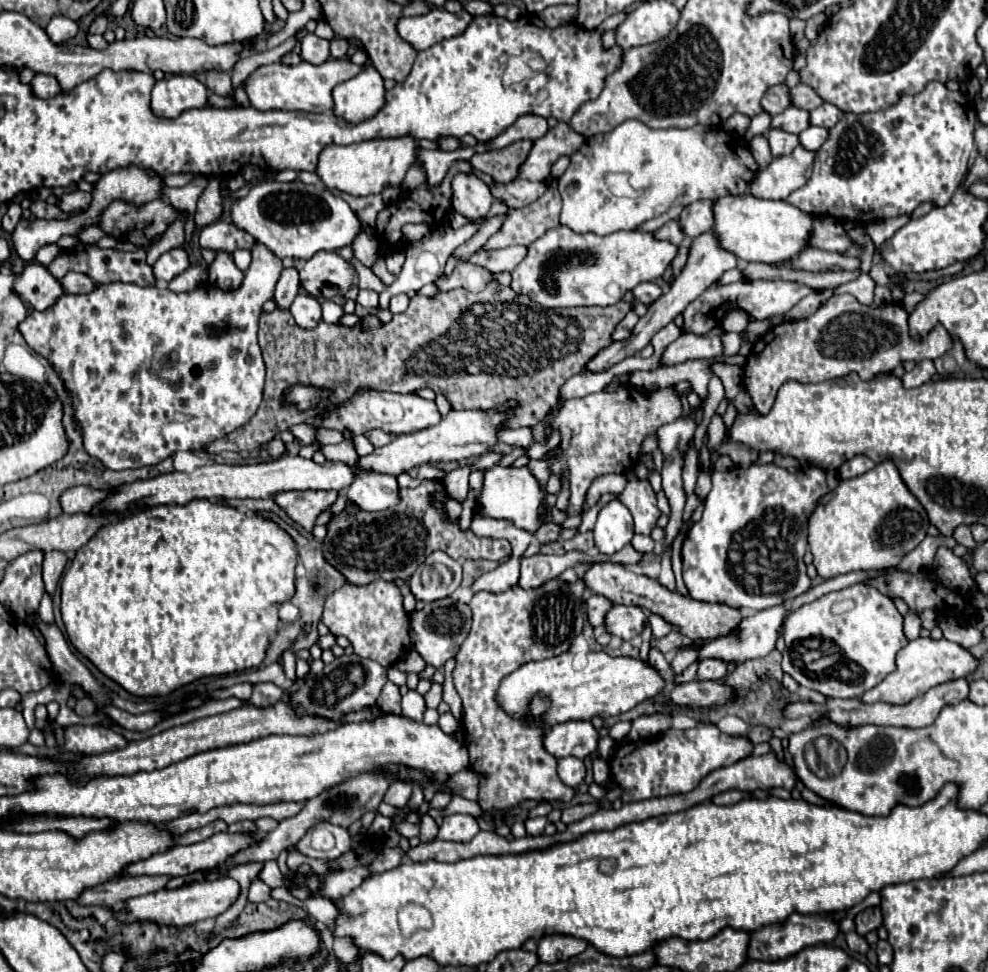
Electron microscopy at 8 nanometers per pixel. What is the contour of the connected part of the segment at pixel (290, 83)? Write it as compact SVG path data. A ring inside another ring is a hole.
M328 59L326 63L310 65L306 61L288 67L284 63L272 63L258 67L248 79L246 79L246 93L250 97L252 107L258 111L270 111L279 109L286 111L306 111L306 113L326 113L334 109L332 89L338 83L344 83L358 75L364 69L364 65L354 65L348 59Z

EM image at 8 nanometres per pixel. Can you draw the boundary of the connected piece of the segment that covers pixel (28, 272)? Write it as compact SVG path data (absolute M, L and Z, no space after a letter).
M32 263L28 265L14 283L14 291L30 303L36 311L46 311L52 307L62 295L66 295L66 289L60 285L56 277L48 273L46 267Z

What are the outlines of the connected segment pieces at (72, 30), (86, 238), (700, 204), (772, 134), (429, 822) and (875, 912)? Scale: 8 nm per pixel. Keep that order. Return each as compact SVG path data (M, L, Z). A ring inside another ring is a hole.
M62 15L54 16L54 19L48 23L46 33L56 44L62 44L70 41L78 33L78 23Z
M94 225L94 227L90 227L90 229L84 229L84 231L82 231L80 241L84 241L84 243L98 243L102 237L106 237L106 233Z
M704 199L688 205L680 215L682 229L688 237L696 237L714 227L714 201Z
M770 129L768 131L768 141L770 141L770 149L772 149L774 157L788 155L788 153L792 153L800 145L798 135L788 133L784 129Z
M424 815L422 821L420 821L420 835L418 835L420 841L422 841L422 843L430 843L430 841L434 841L436 833L438 833L436 821L434 821L430 815Z
M870 907L856 915L856 933L866 935L868 931L874 931L882 925L882 911L880 907Z

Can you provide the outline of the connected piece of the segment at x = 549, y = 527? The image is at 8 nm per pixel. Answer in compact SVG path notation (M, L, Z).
M546 523L542 525L542 529L538 529L534 533L534 537L540 541L540 543L548 543L548 541L556 541L560 537L560 525L554 525L554 523Z

